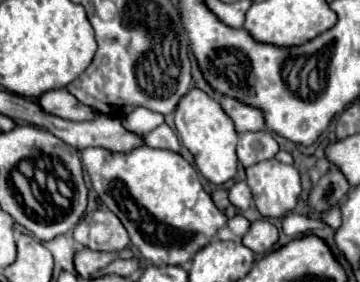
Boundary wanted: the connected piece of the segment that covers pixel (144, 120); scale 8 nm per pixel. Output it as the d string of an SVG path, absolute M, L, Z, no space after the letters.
M136 108L122 118L124 128L128 132L136 132L136 134L148 134L156 126L160 126L162 122L164 122L164 116L160 116L158 112L148 110L148 108Z

